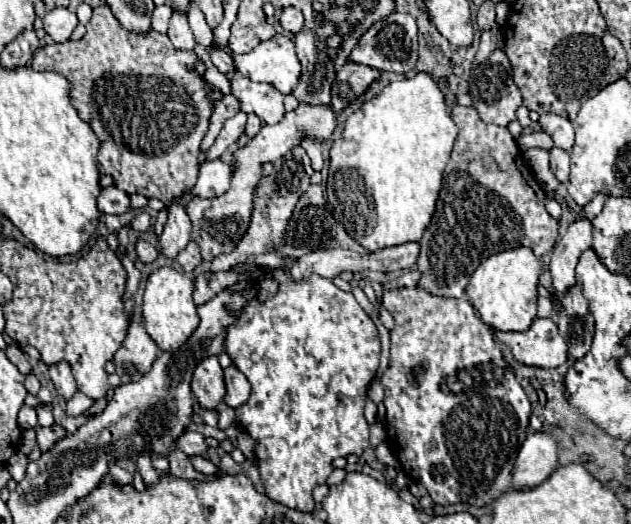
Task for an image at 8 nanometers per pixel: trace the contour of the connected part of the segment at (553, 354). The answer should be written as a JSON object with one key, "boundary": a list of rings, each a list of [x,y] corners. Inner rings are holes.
{"boundary":[[[535,319],[527,331],[497,331],[497,329],[491,329],[491,331],[493,331],[493,337],[505,343],[513,351],[515,359],[525,365],[551,369],[551,367],[563,365],[569,357],[569,345],[557,331],[557,323],[553,319]]]}

